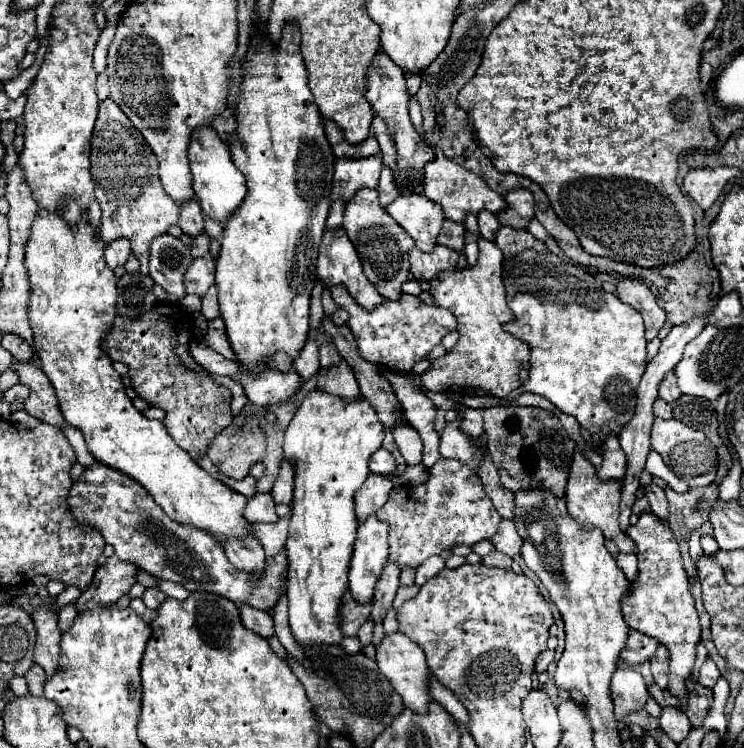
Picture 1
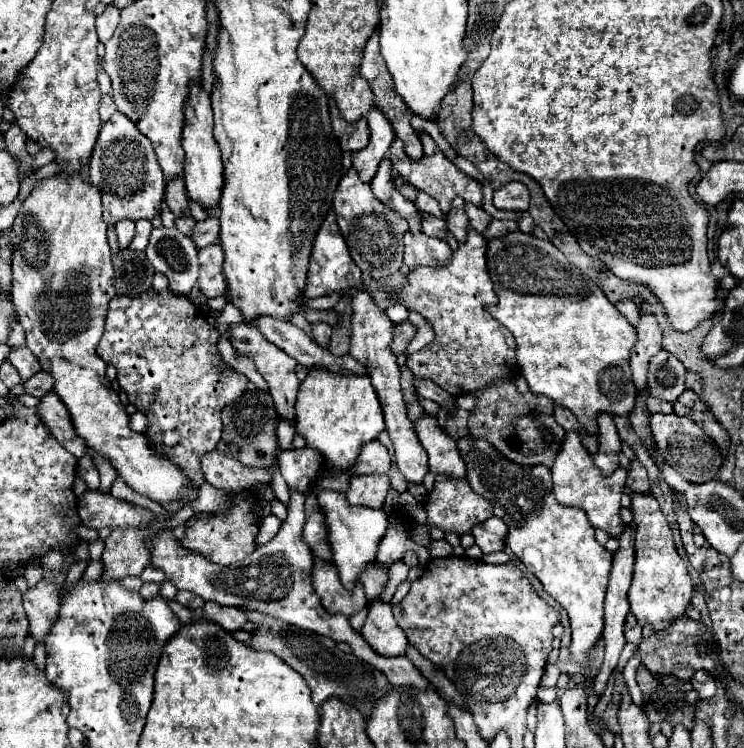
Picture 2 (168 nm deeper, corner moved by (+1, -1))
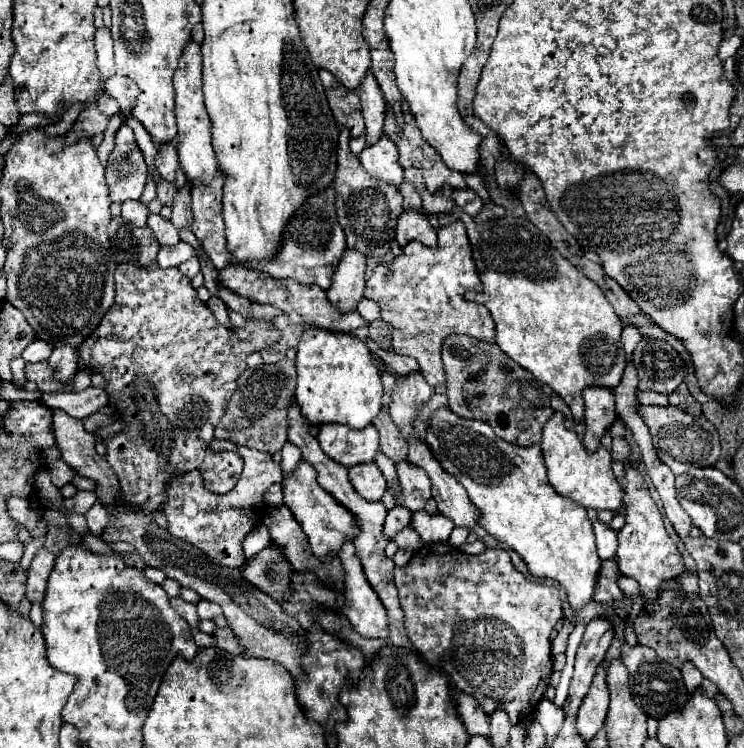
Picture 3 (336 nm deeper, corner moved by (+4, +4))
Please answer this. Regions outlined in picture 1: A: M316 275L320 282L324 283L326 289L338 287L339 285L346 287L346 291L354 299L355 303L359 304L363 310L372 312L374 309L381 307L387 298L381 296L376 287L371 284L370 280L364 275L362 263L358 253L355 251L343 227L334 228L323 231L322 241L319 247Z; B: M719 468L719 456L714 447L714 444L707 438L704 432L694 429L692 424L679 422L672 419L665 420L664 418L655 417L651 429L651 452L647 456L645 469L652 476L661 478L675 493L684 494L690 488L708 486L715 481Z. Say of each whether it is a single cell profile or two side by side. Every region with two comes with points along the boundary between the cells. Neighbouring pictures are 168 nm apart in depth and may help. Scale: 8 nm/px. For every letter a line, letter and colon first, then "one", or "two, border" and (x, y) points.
A: one
B: two, border (651, 449), (670, 468), (690, 487)

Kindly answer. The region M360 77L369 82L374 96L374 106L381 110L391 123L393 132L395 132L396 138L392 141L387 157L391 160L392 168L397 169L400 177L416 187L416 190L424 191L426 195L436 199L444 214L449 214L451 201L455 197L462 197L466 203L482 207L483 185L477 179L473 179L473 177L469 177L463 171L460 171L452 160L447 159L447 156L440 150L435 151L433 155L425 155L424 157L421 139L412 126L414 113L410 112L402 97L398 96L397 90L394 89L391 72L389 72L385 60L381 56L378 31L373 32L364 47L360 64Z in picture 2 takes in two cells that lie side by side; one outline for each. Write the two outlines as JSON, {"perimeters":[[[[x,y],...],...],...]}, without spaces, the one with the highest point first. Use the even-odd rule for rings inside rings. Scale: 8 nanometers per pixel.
{"perimeters":[[[[378,31],[373,32],[373,35],[371,35],[371,38],[364,47],[360,64],[360,77],[363,77],[366,82],[369,82],[374,96],[374,106],[381,110],[389,123],[391,123],[396,138],[402,141],[403,150],[405,150],[407,157],[411,160],[422,159],[424,156],[423,145],[419,135],[417,135],[416,129],[412,126],[414,113],[410,112],[409,107],[407,107],[404,100],[402,100],[402,97],[398,96],[397,90],[394,89],[391,72],[389,72],[385,60],[381,56]]],[[[395,138],[389,148],[387,157],[391,160],[392,168],[397,169],[402,179],[405,179],[413,187],[416,187],[416,190],[424,191],[426,195],[430,195],[433,199],[436,199],[442,213],[449,214],[451,201],[455,197],[462,197],[466,203],[482,207],[483,185],[477,179],[473,179],[473,177],[469,177],[463,171],[460,171],[453,164],[452,160],[447,159],[447,156],[440,150],[435,151],[433,155],[425,155],[420,160],[411,160],[405,154],[405,150],[403,150],[402,141],[399,138]]]]}

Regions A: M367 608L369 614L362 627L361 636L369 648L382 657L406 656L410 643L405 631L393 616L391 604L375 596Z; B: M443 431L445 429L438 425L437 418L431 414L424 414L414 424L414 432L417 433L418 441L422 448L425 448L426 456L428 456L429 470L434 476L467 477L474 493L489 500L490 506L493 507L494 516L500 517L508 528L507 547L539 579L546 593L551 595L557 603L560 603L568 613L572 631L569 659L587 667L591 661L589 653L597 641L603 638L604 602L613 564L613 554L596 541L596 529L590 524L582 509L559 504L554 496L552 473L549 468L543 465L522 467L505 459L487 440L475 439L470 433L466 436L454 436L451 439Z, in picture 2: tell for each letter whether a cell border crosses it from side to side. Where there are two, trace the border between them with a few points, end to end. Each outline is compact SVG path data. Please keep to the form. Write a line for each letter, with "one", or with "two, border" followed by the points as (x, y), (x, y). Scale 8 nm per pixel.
A: one
B: two, border (457, 437), (455, 440), (456, 447), (464, 462), (466, 476)

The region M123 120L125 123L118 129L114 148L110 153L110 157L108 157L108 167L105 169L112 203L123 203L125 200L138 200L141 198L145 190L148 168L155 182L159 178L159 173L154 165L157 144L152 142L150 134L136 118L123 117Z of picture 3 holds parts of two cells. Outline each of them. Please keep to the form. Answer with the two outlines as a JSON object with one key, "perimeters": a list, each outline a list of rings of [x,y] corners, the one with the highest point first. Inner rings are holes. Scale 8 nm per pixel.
{"perimeters":[[[[123,117],[123,120],[125,124],[128,124],[128,126],[130,126],[130,128],[134,131],[134,137],[136,139],[138,149],[142,151],[147,167],[151,171],[154,181],[157,182],[159,173],[154,165],[154,157],[156,157],[157,153],[157,144],[152,142],[150,134],[148,134],[148,131],[145,130],[144,126],[142,126],[136,118]]],[[[122,124],[115,138],[115,145],[105,169],[112,203],[138,200],[142,197],[147,181],[147,163],[138,149],[134,131]]]]}

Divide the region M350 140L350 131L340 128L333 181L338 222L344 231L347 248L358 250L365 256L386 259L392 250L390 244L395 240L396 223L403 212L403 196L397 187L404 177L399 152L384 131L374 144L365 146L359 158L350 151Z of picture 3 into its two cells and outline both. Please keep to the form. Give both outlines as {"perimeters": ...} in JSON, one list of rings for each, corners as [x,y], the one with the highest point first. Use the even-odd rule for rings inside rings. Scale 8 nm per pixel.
{"perimeters":[[[[340,128],[333,181],[338,222],[344,231],[347,248],[358,250],[365,256],[386,259],[392,250],[390,244],[395,240],[396,223],[403,212],[403,196],[394,184],[377,180],[366,172],[358,156],[350,151],[350,140],[350,131]]],[[[384,131],[374,144],[365,146],[359,159],[362,167],[375,179],[392,183],[395,187],[401,184],[404,173],[399,163],[399,152]]]]}

